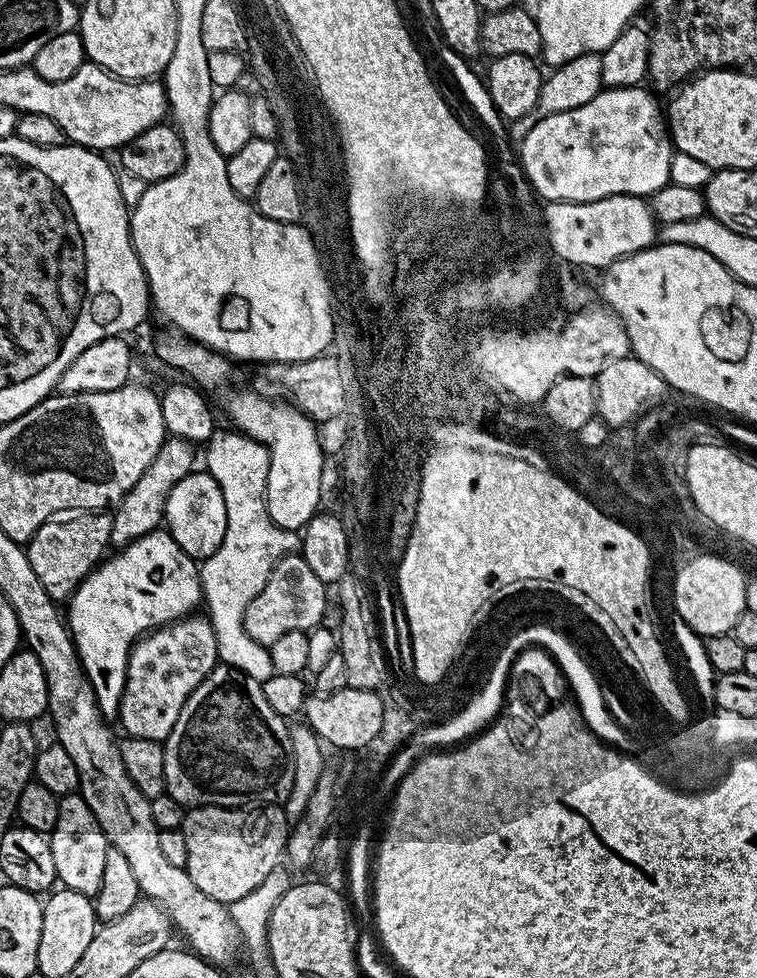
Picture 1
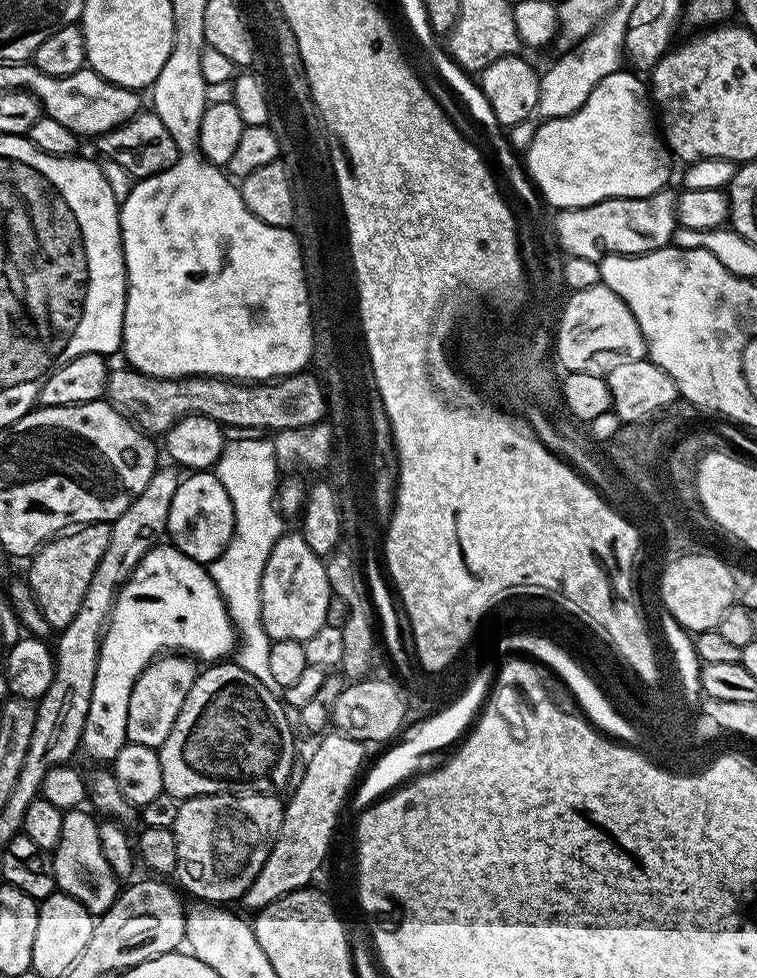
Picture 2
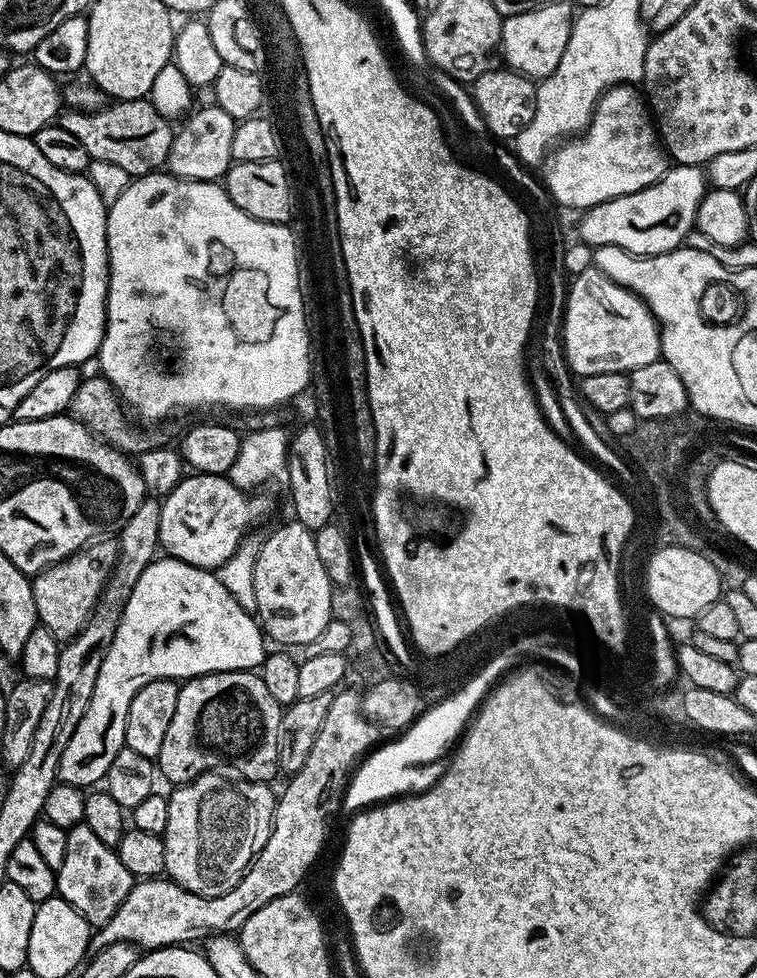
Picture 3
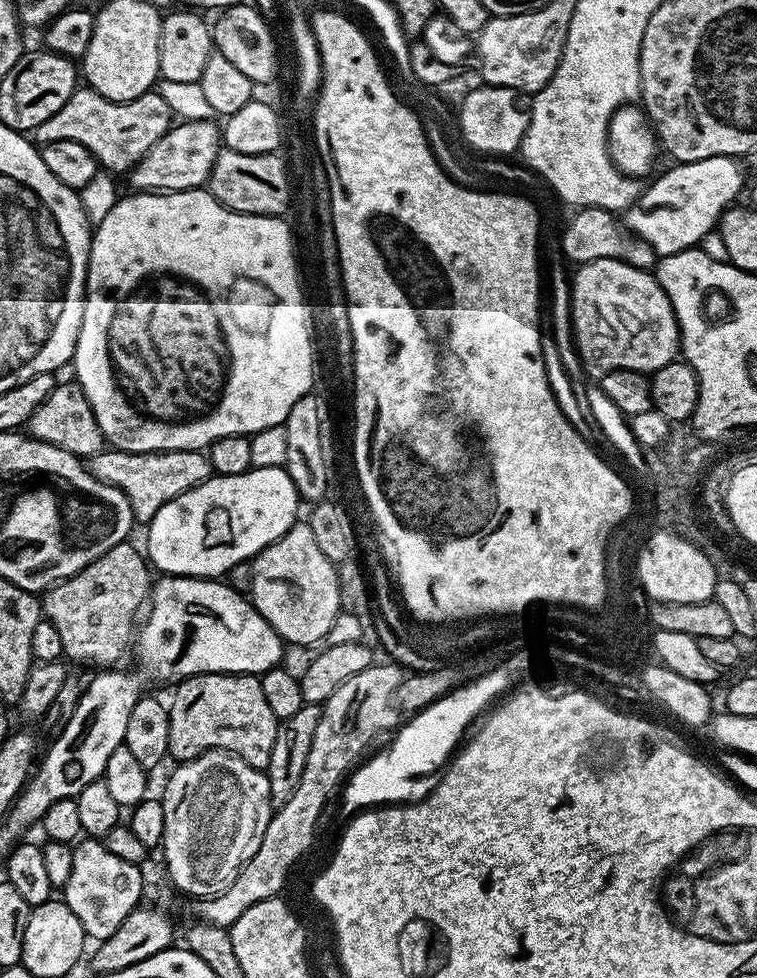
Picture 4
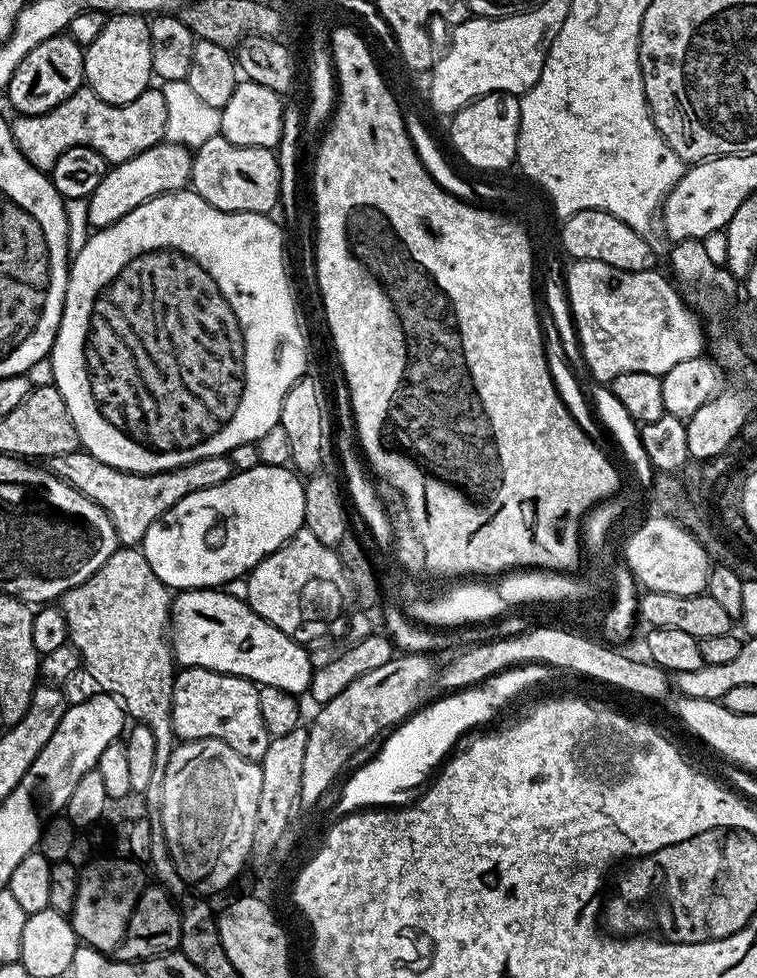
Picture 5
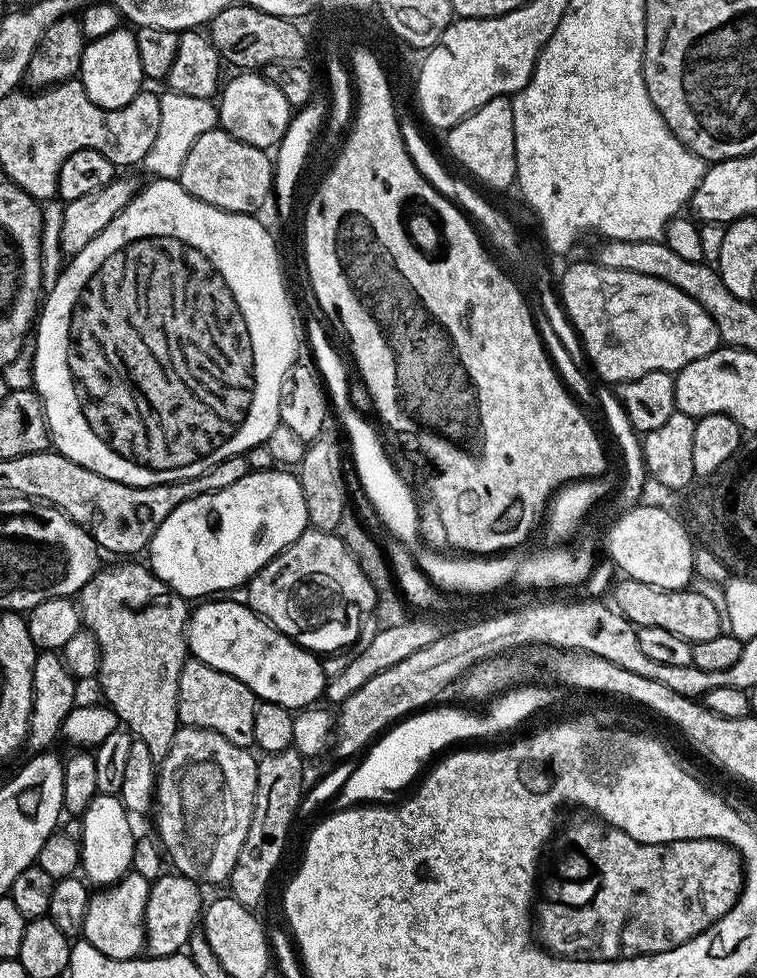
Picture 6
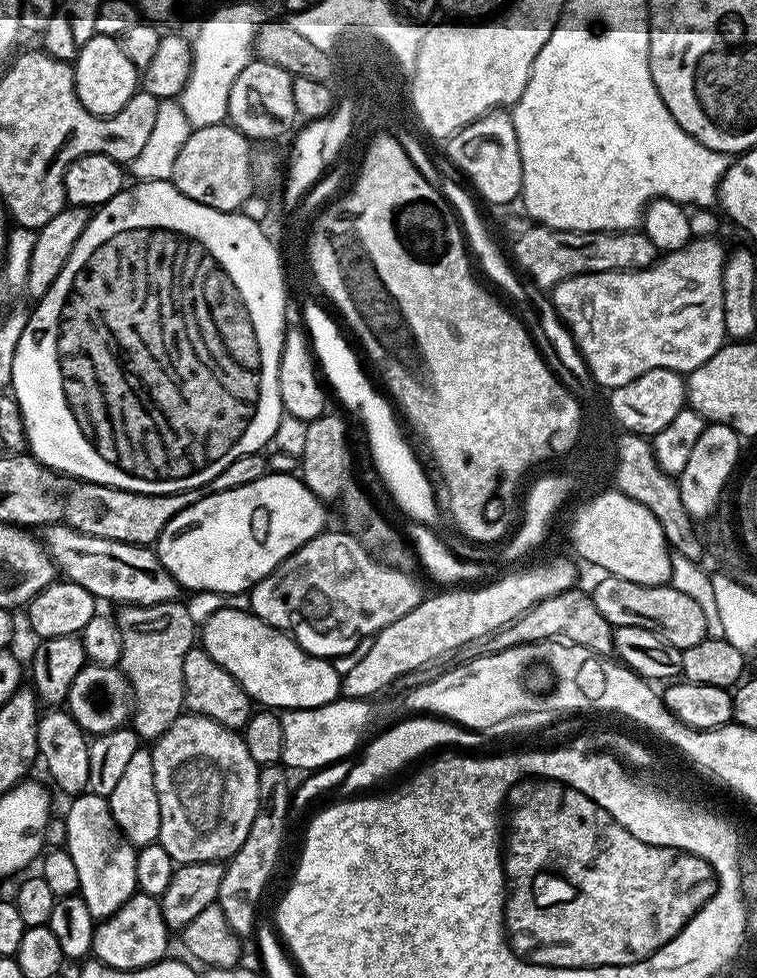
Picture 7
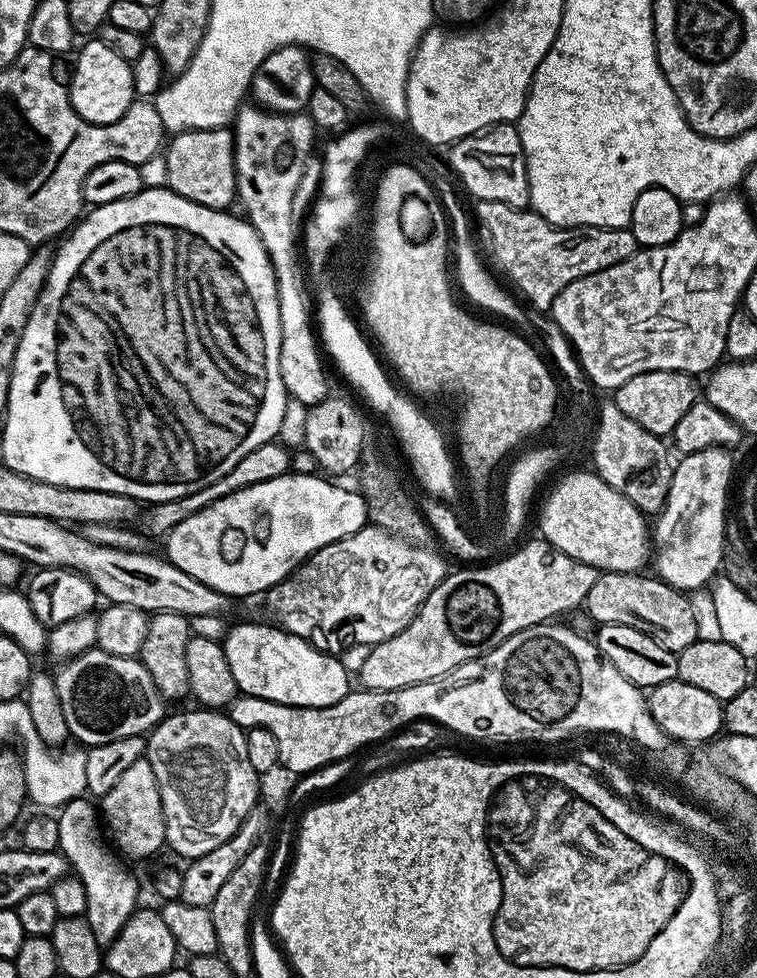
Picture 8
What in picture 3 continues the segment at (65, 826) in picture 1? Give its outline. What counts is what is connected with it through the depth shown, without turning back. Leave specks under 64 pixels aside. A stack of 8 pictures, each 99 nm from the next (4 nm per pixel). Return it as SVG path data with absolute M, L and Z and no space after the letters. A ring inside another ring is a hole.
M84 823L67 829L67 833L66 858L62 858L62 866L56 871L56 891L66 902L70 902L70 906L78 910L78 914L82 914L82 918L88 920L89 925L105 924L107 920L114 918L118 906L122 906L126 894L130 894L134 877L130 874L130 870L126 870L126 866L122 866L116 849L107 848L94 834L94 830L90 830Z

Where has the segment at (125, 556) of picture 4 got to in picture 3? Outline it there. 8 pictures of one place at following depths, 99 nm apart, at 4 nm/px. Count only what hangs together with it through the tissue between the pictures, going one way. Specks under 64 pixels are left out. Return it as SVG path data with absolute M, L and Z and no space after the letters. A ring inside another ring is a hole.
M119 539L93 540L87 548L79 548L73 556L67 556L31 577L39 627L50 630L50 634L54 634L54 638L61 642L73 640L92 617L119 553Z

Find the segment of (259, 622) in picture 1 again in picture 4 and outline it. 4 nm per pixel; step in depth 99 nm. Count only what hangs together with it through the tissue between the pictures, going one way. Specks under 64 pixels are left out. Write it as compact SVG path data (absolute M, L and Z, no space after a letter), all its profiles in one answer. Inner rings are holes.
M306 522L293 524L282 538L278 538L270 546L266 546L251 561L252 578L250 581L250 599L252 604L270 622L270 626L280 635L280 639L289 645L298 646L318 643L324 638L335 624L335 618L341 613L340 599L338 598L337 565L322 554L318 542L314 542L314 533Z

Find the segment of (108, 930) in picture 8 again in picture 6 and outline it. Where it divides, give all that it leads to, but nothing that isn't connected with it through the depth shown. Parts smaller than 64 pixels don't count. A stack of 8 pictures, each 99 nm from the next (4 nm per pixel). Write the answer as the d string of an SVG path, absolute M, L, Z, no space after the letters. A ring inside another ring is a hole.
M97 793L90 806L82 813L81 869L87 881L97 887L115 884L131 871L137 835L130 822L131 815L121 802L119 795Z

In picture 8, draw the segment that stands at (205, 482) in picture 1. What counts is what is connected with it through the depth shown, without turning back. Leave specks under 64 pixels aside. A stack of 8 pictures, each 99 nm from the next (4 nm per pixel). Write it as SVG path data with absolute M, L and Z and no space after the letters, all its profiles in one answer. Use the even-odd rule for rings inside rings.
M289 474L218 498L218 502L198 510L198 514L190 514L190 518L178 522L178 526L168 531L168 563L190 574L190 578L198 578L198 582L218 590L223 596L239 598L251 592L267 593L269 588L285 580L303 560L313 556L322 546L338 542L369 523L368 507L359 491L347 492L323 478L328 479L320 474Z

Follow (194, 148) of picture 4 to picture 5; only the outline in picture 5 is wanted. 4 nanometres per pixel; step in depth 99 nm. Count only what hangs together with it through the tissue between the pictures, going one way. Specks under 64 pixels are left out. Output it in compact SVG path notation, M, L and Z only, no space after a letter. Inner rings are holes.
M164 140L126 162L109 167L87 199L91 227L96 230L106 228L156 196L183 191L192 177L192 157L189 147Z

